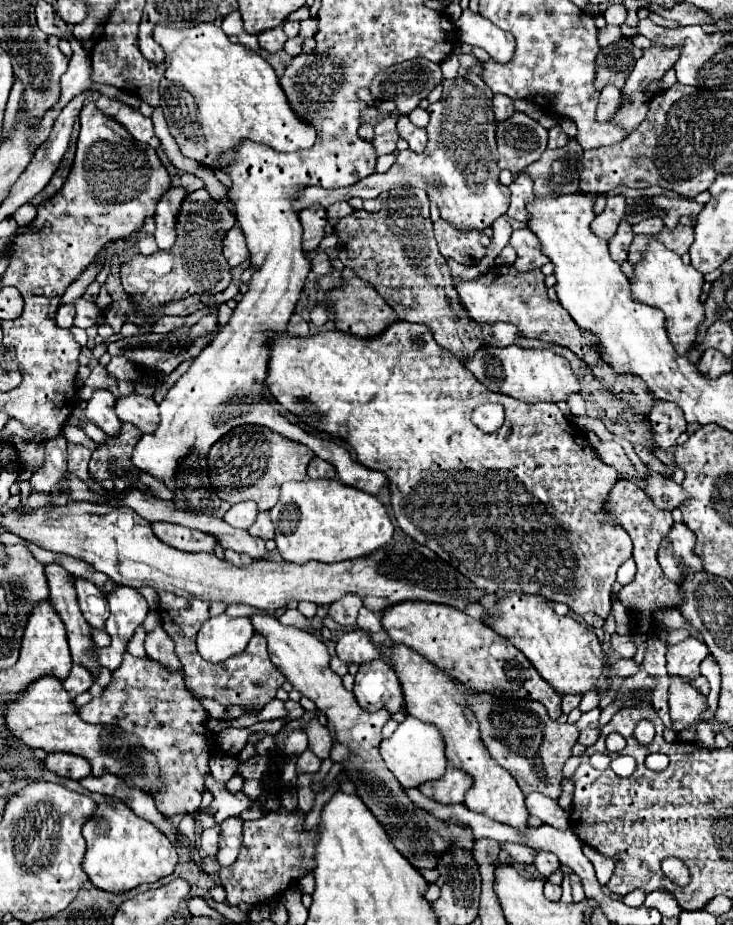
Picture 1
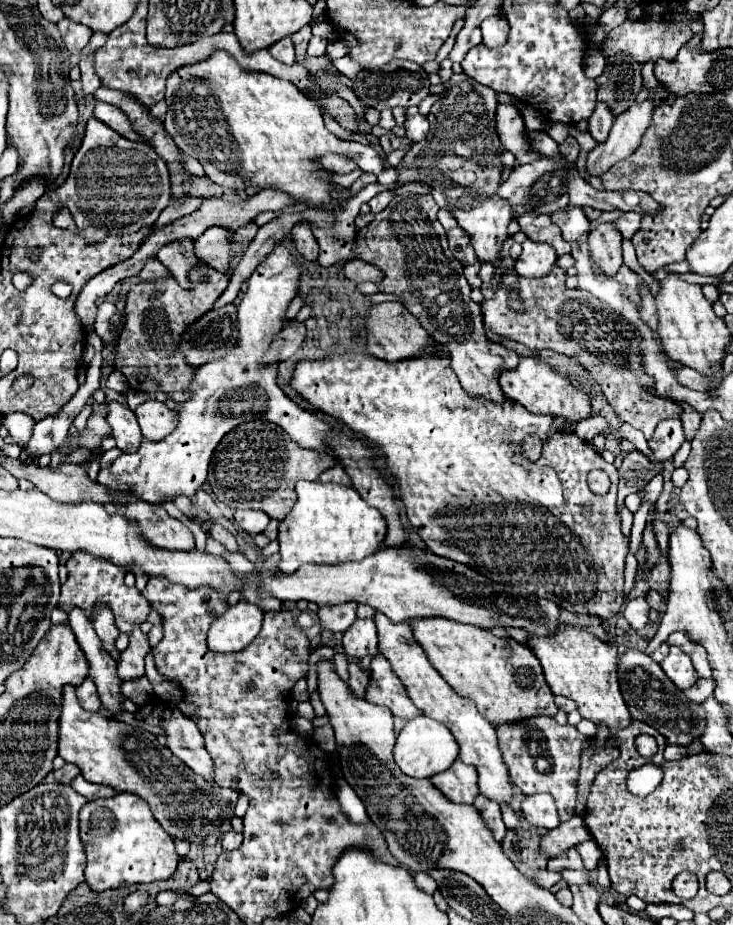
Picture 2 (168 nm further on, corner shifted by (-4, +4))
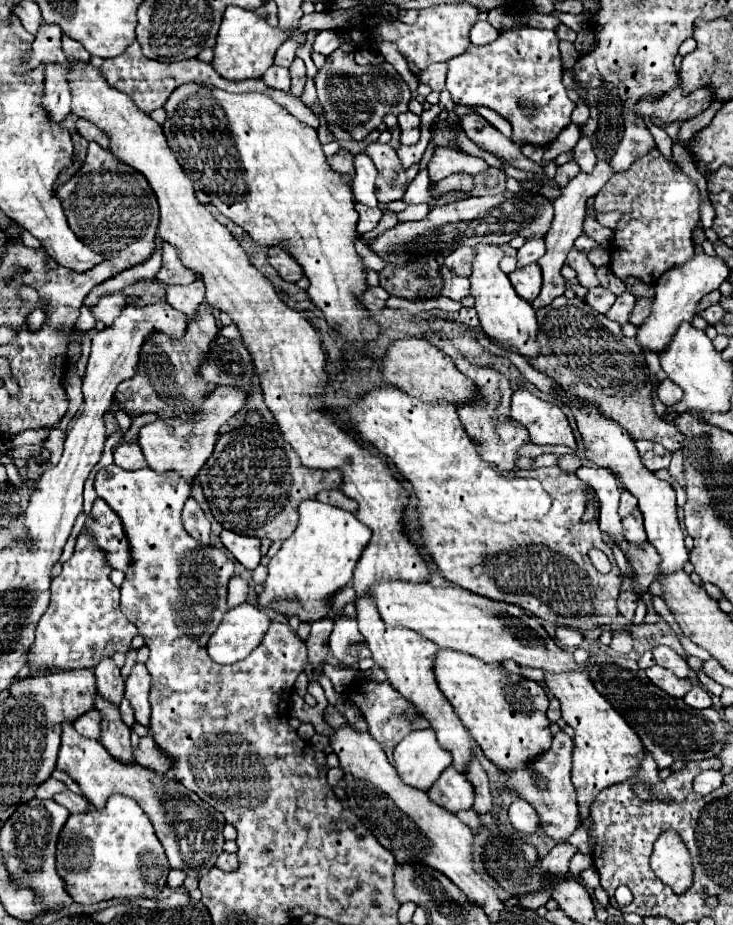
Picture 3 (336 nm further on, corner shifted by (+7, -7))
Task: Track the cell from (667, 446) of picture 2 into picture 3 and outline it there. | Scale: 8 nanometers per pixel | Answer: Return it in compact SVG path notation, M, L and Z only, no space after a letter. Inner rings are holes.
M636 440L636 448L640 452L642 464L650 470L656 472L660 468L668 468L672 452L668 452L662 444L658 442L648 442L648 440Z

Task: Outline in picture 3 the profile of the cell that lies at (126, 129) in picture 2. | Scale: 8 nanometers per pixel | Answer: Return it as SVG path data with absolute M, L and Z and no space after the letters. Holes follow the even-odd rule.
M80 118L80 120L76 122L76 128L78 128L78 132L80 132L86 140L94 140L94 142L98 142L102 148L110 148L110 140L108 140L106 132L102 132L102 130L100 130L98 126L94 126L90 120Z

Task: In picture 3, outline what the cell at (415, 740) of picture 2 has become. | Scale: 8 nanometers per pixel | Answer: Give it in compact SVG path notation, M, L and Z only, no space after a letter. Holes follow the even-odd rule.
M432 728L410 732L394 748L394 768L400 780L418 790L428 790L450 764L452 756L440 748Z

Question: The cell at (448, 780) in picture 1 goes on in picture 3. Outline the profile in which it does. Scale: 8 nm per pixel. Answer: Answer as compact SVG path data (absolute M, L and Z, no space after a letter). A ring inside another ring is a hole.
M452 766L442 772L442 776L436 780L436 784L428 790L428 798L434 804L440 804L442 808L450 812L468 810L474 802L474 788L466 780L464 774L456 772Z

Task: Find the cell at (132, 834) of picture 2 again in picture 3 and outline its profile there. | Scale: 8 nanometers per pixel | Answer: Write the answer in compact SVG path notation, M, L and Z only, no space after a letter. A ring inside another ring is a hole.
M114 794L108 804L100 810L92 808L82 814L74 814L64 824L58 838L58 872L66 878L66 888L74 902L78 904L96 904L112 898L156 898L158 892L166 886L166 878L170 872L168 858L160 840L156 838L148 816L142 808L130 800L128 796Z

